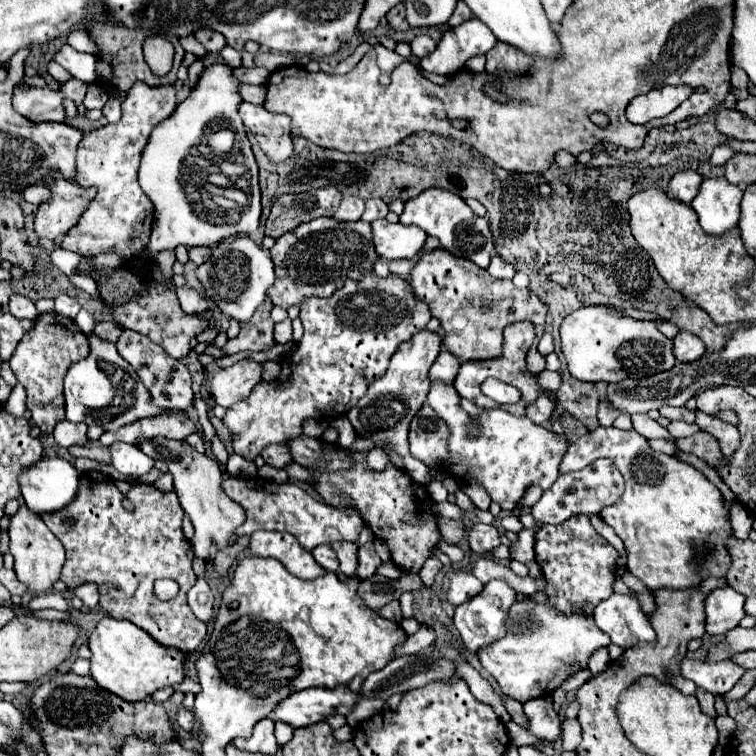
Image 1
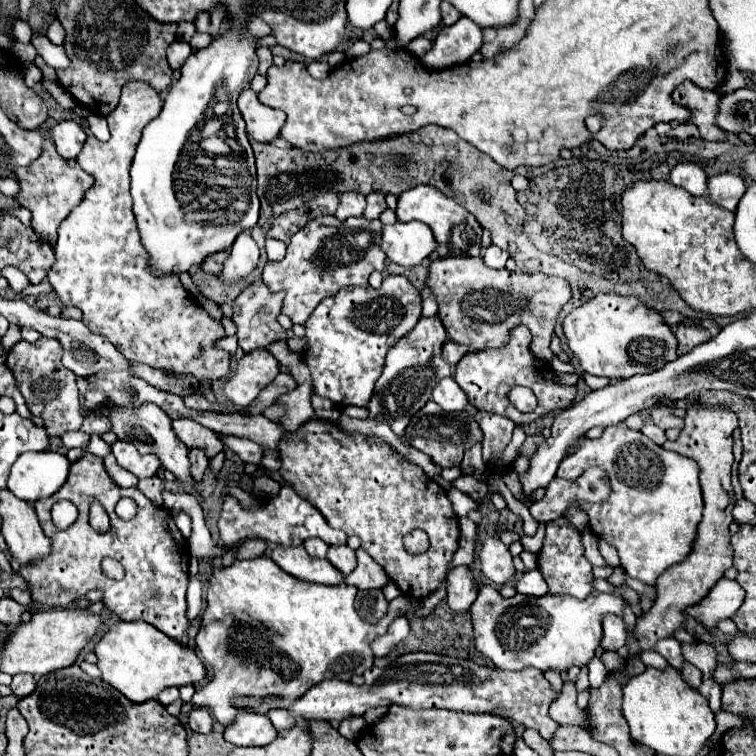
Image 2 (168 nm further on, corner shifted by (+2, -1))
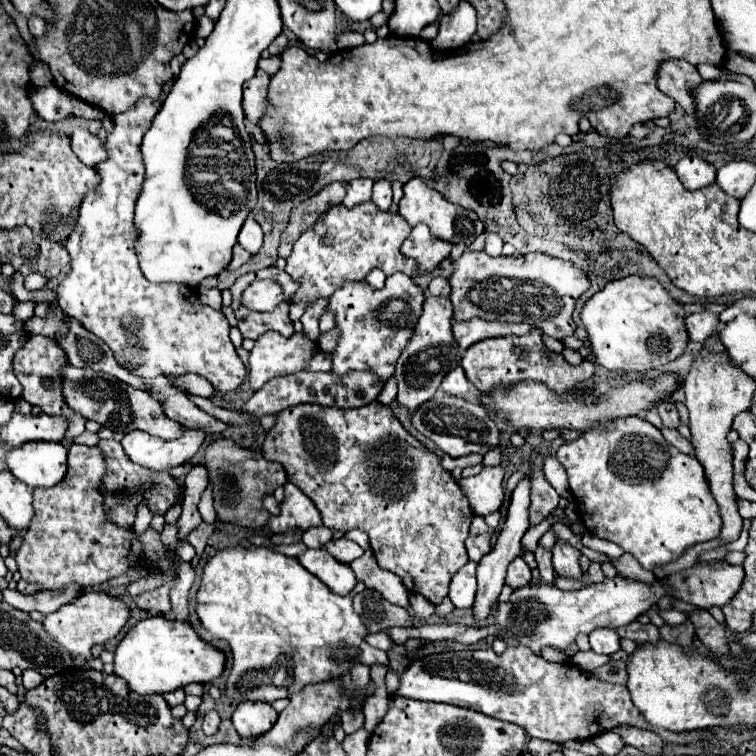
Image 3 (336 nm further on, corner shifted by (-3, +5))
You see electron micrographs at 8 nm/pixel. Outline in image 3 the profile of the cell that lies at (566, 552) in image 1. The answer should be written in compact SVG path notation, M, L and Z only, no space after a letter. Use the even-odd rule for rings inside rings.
M558 540L551 549L552 566L558 576L564 578L580 578L582 568L580 568L580 550L570 546L564 540Z

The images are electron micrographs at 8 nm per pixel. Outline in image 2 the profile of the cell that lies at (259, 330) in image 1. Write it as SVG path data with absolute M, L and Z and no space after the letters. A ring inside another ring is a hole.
M255 280L233 300L233 322L237 324L239 346L245 352L251 352L255 348L267 348L273 342L287 340L285 328L277 322L277 316L281 314L283 296L285 292L273 292L263 284L263 280Z

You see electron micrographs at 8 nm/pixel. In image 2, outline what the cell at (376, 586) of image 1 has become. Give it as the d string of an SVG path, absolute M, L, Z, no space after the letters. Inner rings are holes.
M361 590L355 598L355 610L365 622L381 620L387 614L387 600L383 590Z

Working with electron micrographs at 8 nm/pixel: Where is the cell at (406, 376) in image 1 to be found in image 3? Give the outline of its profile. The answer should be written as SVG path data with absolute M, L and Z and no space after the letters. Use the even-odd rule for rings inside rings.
M428 296L424 302L424 312L422 312L406 348L402 350L402 354L396 362L396 372L394 372L394 378L398 382L396 400L406 410L416 410L420 404L430 400L436 394L444 374L448 374L452 368L456 368L460 364L460 350L450 332L452 330L450 320L452 320L450 300Z

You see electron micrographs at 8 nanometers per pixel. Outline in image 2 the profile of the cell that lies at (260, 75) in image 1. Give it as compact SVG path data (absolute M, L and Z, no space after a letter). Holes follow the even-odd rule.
M263 46L263 48L259 48L257 50L257 56L259 56L259 72L261 74L267 74L267 70L269 70L269 66L273 64L273 54L271 54L271 48L267 48L267 46Z

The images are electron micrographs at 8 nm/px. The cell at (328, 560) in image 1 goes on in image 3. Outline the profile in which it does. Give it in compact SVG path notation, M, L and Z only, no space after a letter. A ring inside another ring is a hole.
M320 526L320 528L310 528L302 534L302 544L306 548L324 548L328 542L332 540L332 530L326 528L326 526Z

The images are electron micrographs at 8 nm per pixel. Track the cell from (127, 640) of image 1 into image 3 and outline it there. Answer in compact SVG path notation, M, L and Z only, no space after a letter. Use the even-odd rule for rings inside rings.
M150 616L138 620L114 650L114 674L126 680L128 688L140 696L166 694L190 682L206 684L224 670L224 654L204 644L188 622Z

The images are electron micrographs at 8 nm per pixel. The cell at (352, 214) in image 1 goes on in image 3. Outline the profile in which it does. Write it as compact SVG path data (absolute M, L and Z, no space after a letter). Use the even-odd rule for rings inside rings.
M358 178L358 180L352 180L346 184L346 198L344 198L344 206L346 208L352 208L352 206L358 206L358 204L364 204L370 200L372 196L372 180L370 178Z

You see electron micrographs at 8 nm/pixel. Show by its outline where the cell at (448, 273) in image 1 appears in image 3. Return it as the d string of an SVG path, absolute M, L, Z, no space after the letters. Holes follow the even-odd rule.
M468 250L454 260L452 266L454 270L448 276L448 282L452 288L450 302L454 306L456 322L468 322L470 318L482 318L488 322L524 322L530 316L532 326L538 326L556 340L574 332L574 304L590 286L586 274L578 266L540 252L516 258L492 258L486 252Z

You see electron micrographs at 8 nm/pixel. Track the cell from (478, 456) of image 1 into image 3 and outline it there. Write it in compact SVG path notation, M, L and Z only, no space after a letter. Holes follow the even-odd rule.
M460 366L450 370L450 374L446 374L442 382L442 390L452 396L464 396L468 392L468 378L464 376L464 370Z

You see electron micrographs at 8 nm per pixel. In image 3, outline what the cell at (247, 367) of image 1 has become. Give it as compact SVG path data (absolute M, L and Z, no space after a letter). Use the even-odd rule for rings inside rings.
M278 332L262 334L250 350L250 388L256 392L274 376L304 370L316 352L318 344L308 340L302 332L296 332L290 338L284 338Z

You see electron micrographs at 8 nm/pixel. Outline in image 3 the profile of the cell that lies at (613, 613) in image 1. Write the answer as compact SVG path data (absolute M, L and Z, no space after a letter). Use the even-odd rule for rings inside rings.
M596 628L590 634L590 646L598 654L614 654L620 650L620 636L614 628Z

